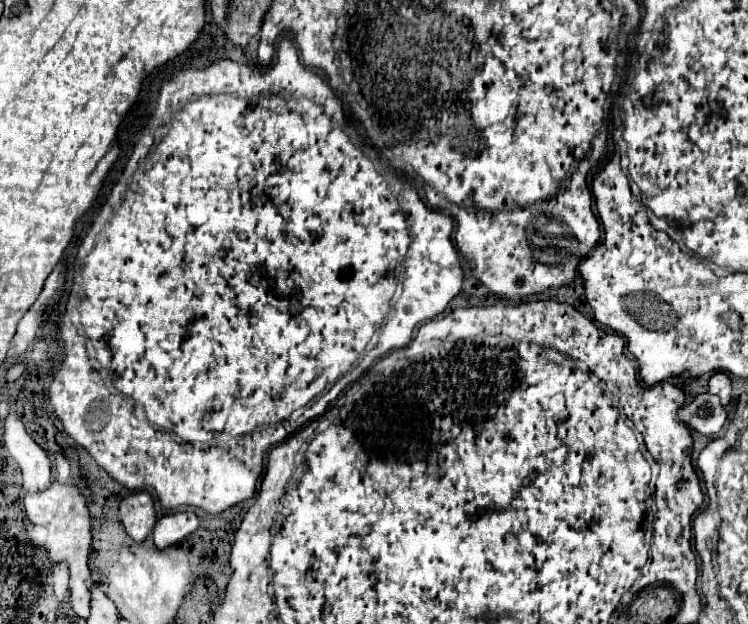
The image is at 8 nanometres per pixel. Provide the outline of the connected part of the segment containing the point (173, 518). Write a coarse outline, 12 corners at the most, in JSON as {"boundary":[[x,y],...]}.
{"boundary":[[194,513],[164,515],[152,531],[158,549],[198,529]]}

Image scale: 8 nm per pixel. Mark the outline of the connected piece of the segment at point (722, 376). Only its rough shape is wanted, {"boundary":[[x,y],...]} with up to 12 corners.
{"boundary":[[714,373],[708,393],[718,395],[722,405],[730,403],[730,383],[726,373]]}

